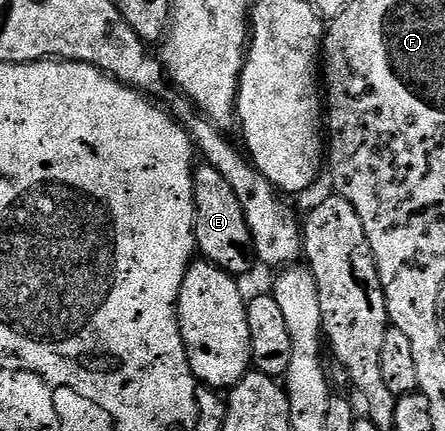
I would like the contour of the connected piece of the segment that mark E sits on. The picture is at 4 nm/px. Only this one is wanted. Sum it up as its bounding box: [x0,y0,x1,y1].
[194,162,258,278]

